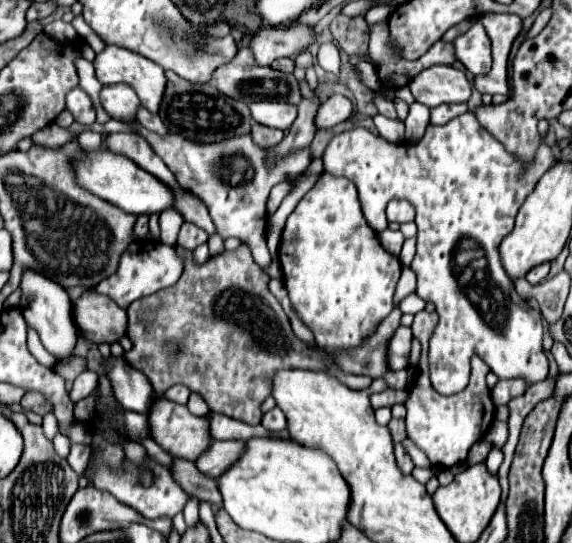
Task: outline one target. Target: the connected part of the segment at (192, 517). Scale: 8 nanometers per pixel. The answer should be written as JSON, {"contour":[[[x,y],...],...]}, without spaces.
{"contour":[[[188,497],[188,503],[184,507],[184,519],[186,519],[186,525],[194,525],[198,521],[198,499],[194,497]]]}

